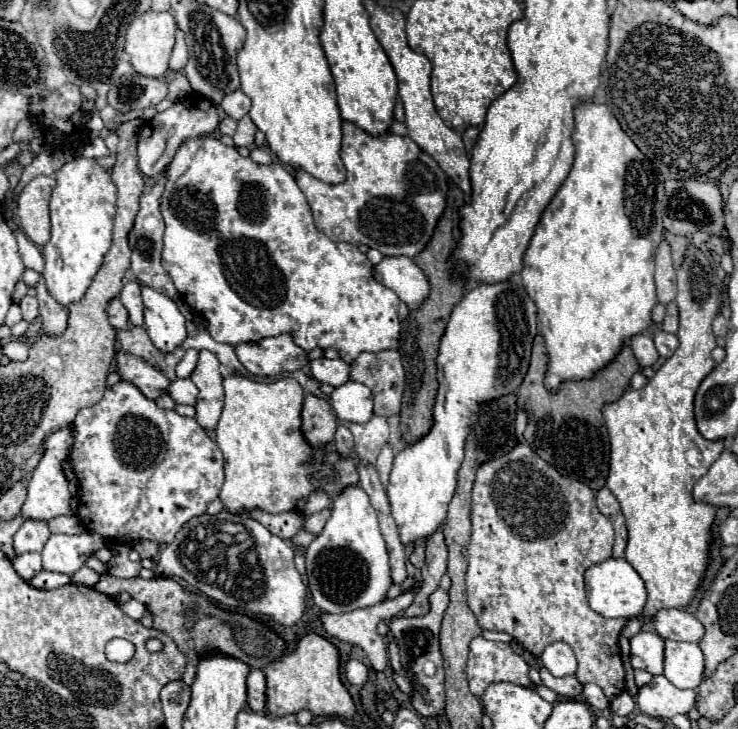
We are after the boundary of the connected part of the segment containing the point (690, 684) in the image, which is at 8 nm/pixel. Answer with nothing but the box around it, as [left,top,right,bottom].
[663,641,703,689]

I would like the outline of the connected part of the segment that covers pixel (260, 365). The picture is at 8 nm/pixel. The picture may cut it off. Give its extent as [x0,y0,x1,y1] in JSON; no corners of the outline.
[235,335,309,377]

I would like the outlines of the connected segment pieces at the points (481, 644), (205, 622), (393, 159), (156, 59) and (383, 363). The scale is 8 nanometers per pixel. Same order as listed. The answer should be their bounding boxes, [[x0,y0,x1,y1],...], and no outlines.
[[467,637,529,695],[95,573,287,685],[295,121,447,257],[125,11,175,79],[351,351,405,417]]

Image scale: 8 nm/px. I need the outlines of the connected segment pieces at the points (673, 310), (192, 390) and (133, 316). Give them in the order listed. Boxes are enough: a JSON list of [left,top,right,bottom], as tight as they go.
[[663,303,679,333],[167,379,197,405],[119,281,143,325]]

